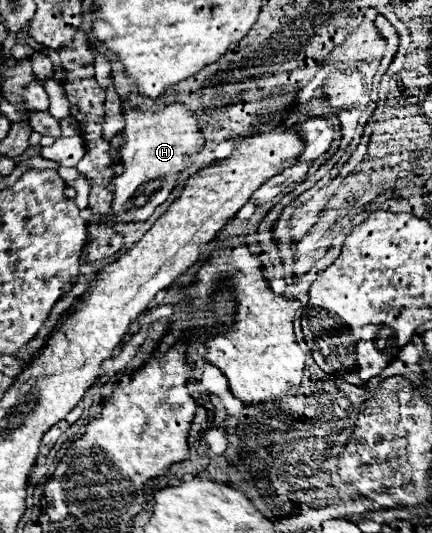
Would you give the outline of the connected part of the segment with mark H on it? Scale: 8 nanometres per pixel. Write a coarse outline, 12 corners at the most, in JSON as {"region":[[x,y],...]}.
{"region":[[194,109],[126,111],[114,223],[146,221],[206,139]]}

